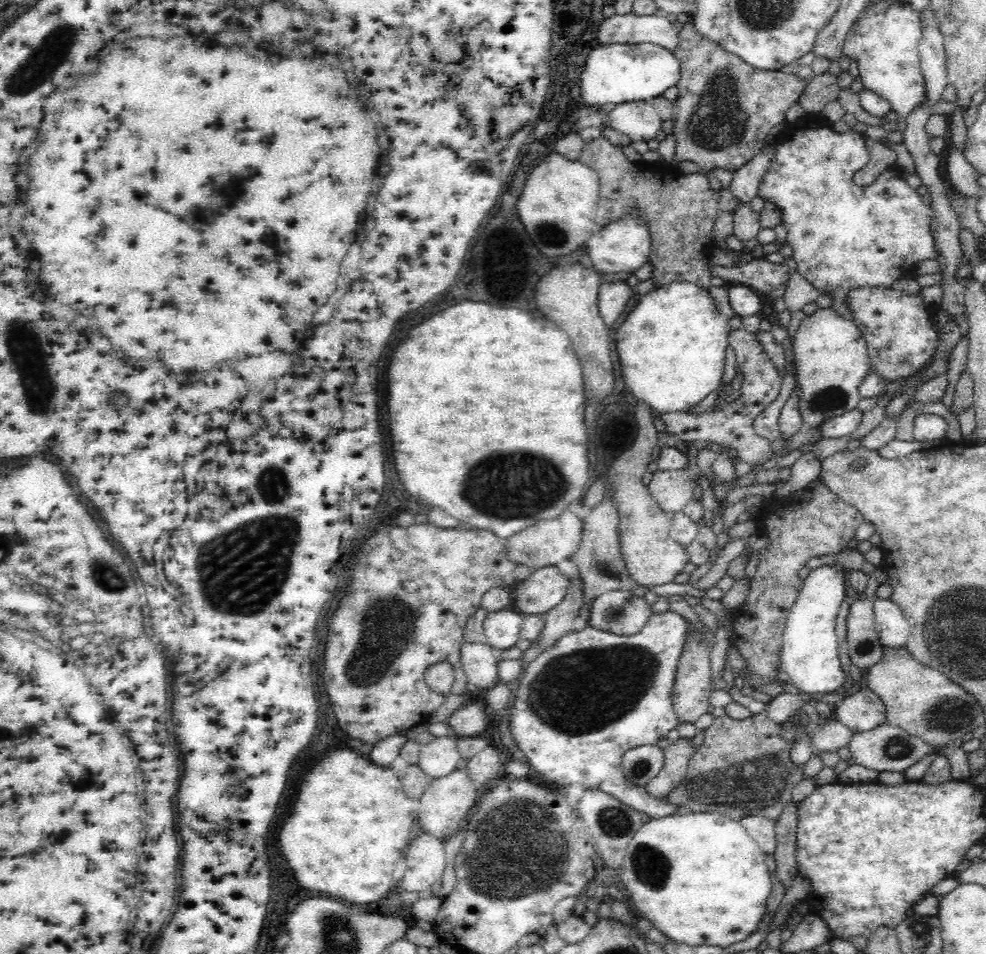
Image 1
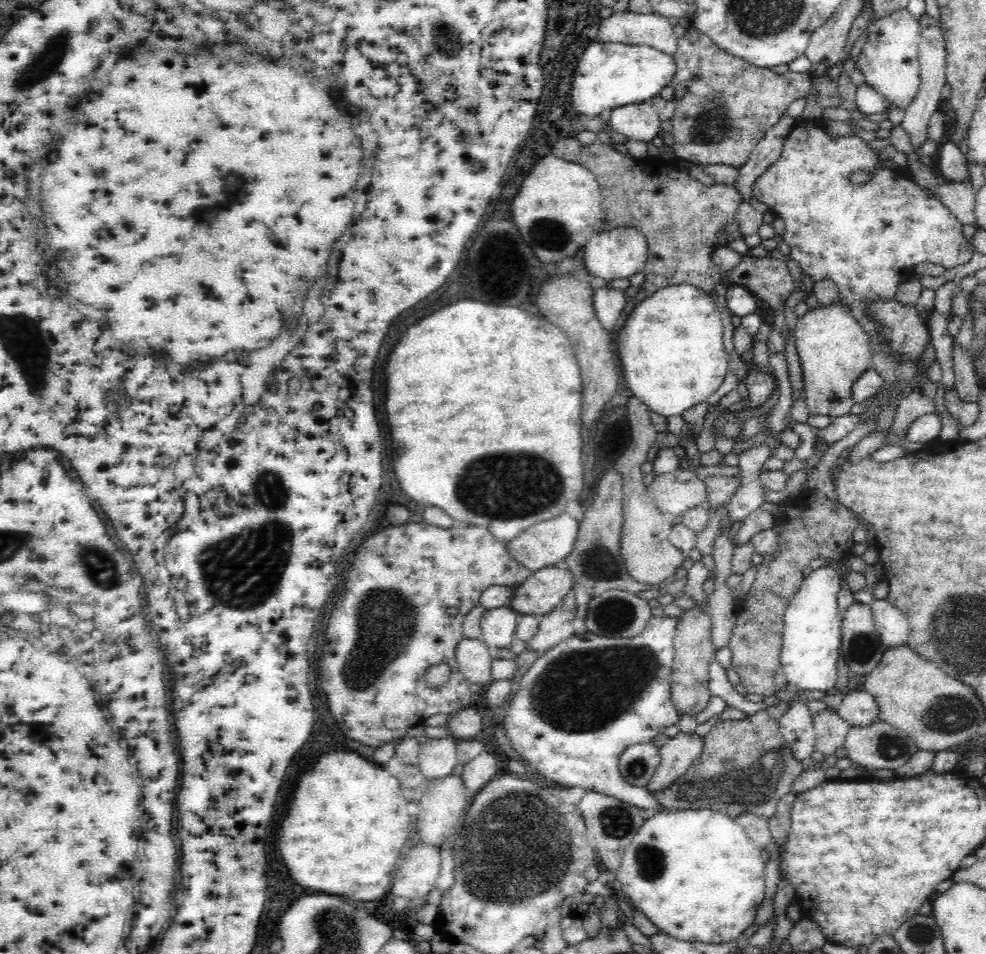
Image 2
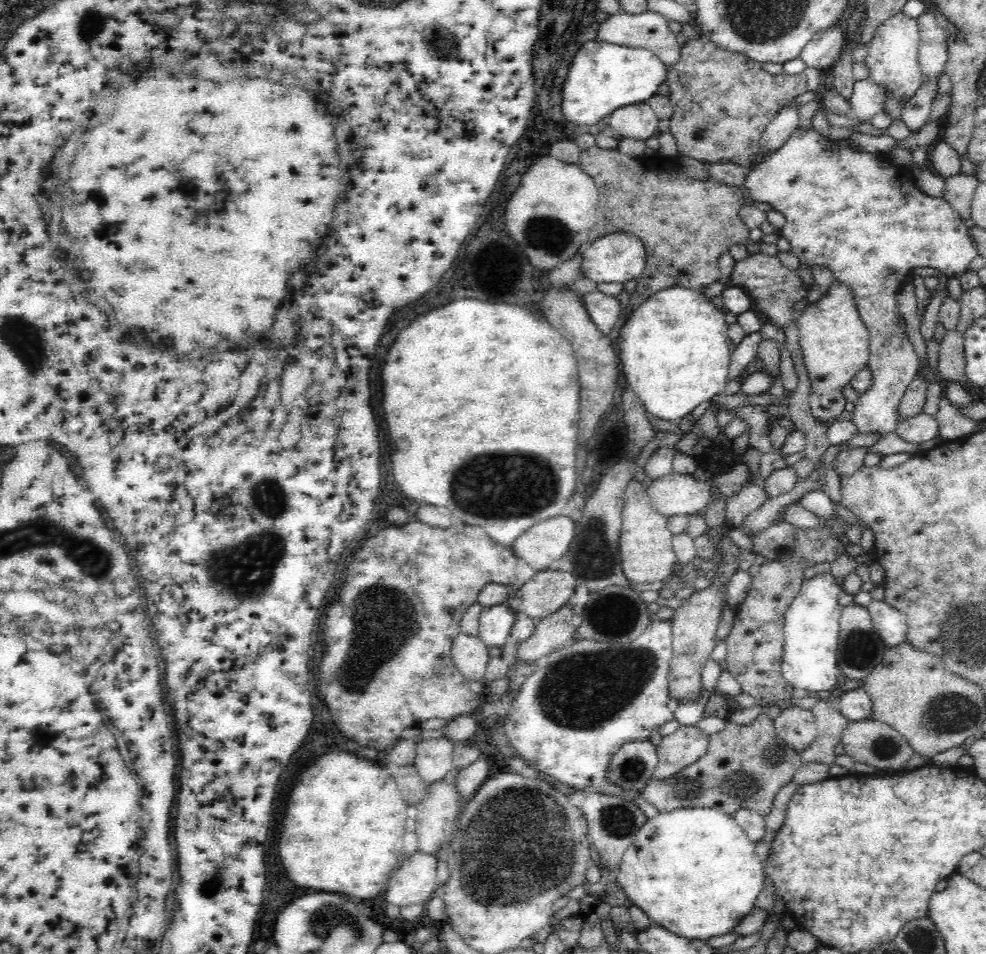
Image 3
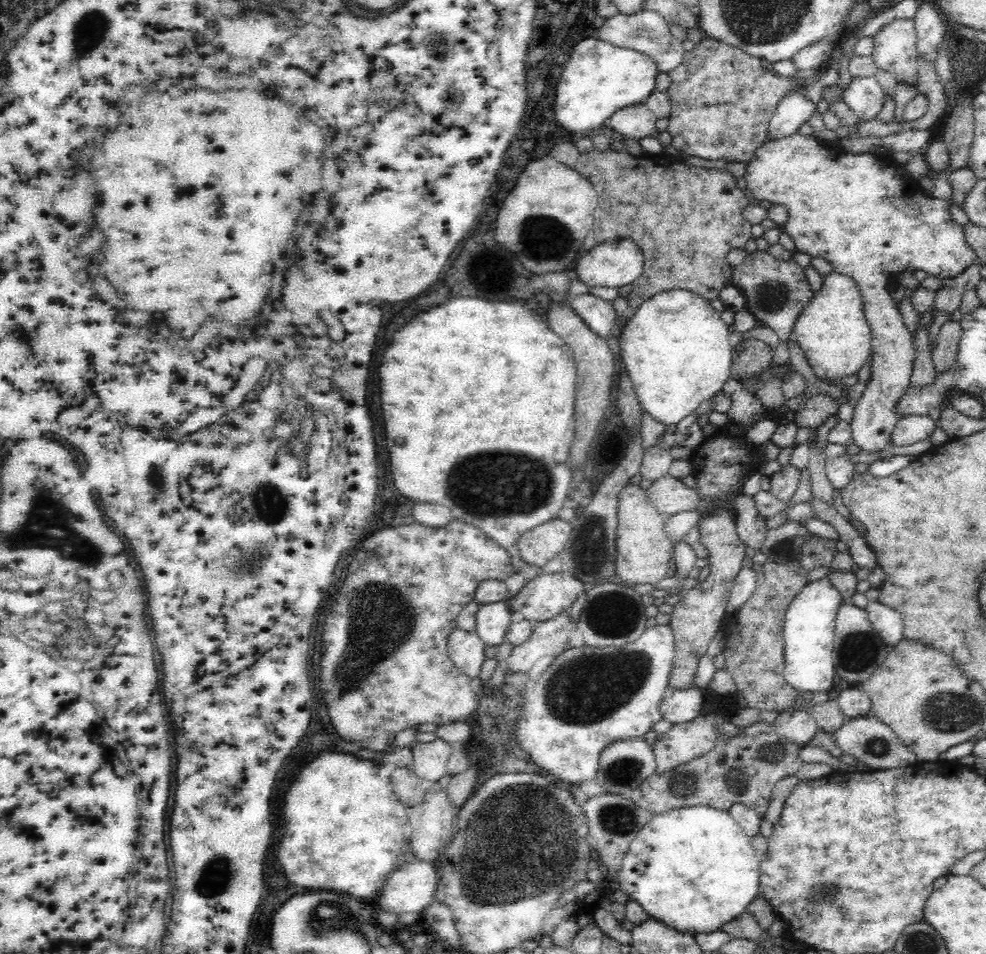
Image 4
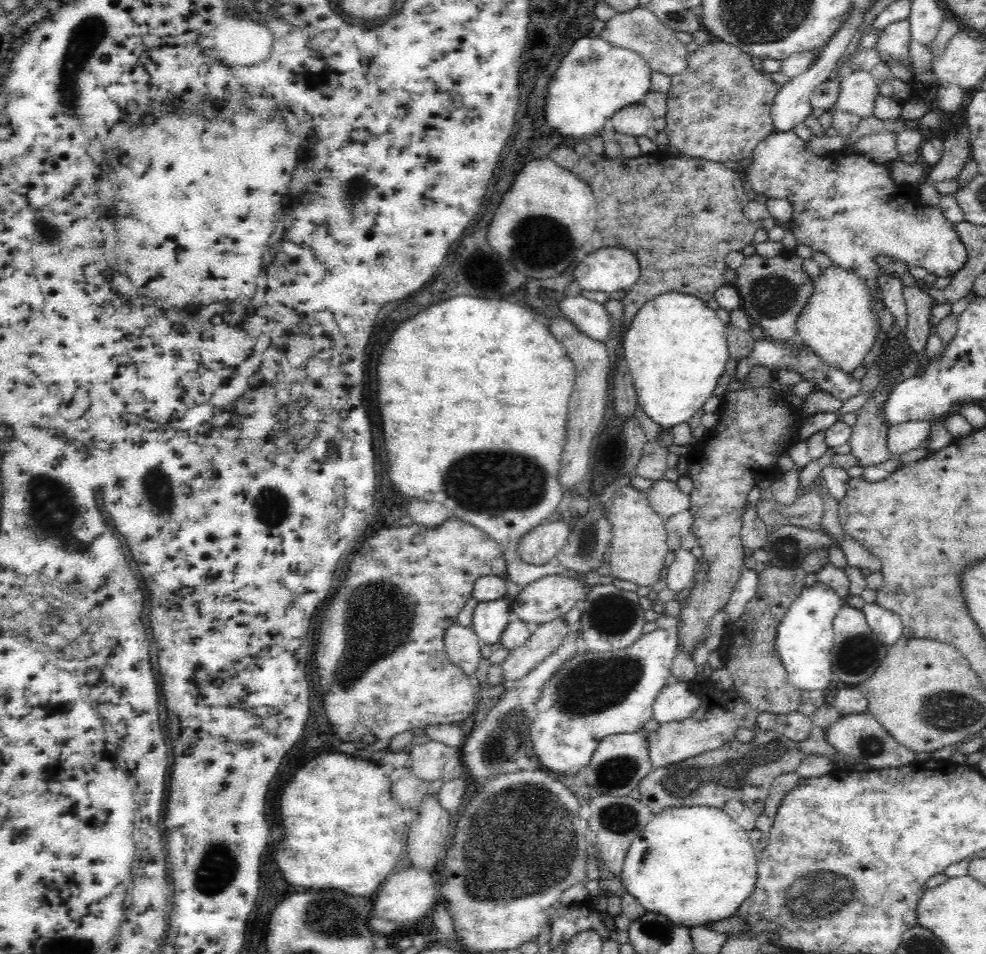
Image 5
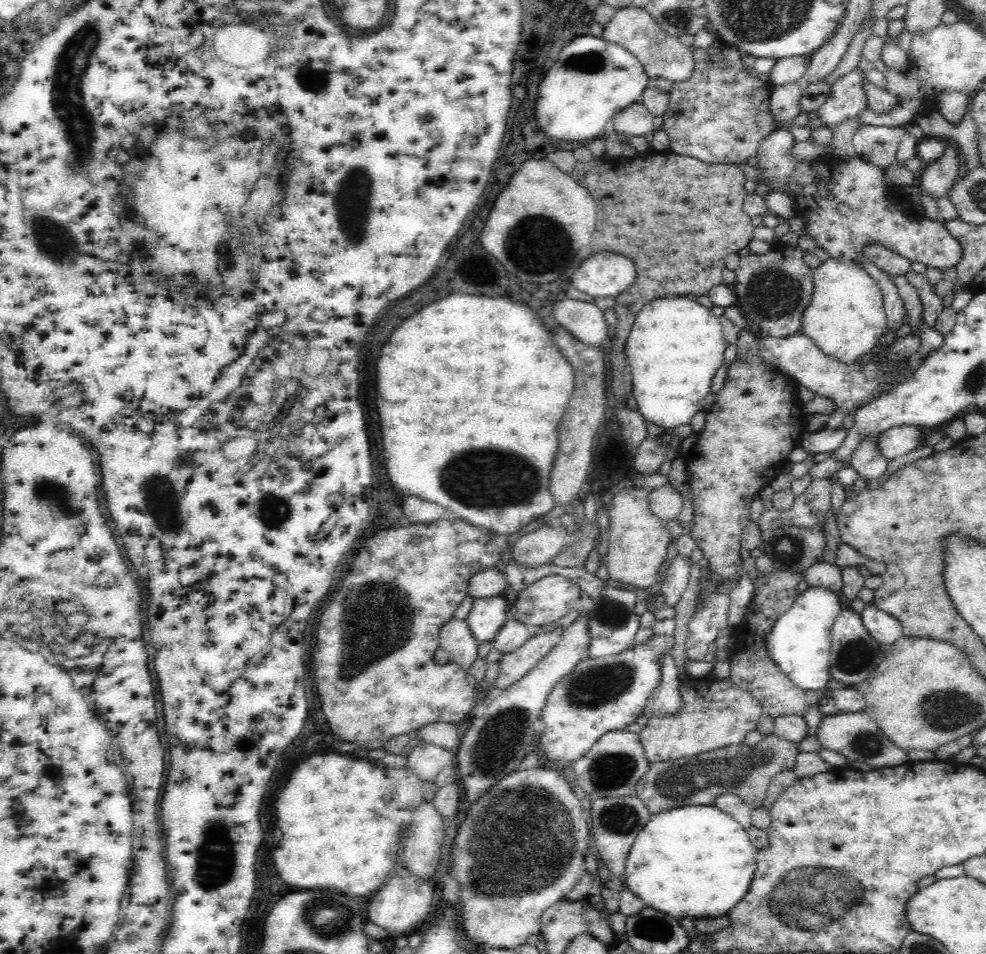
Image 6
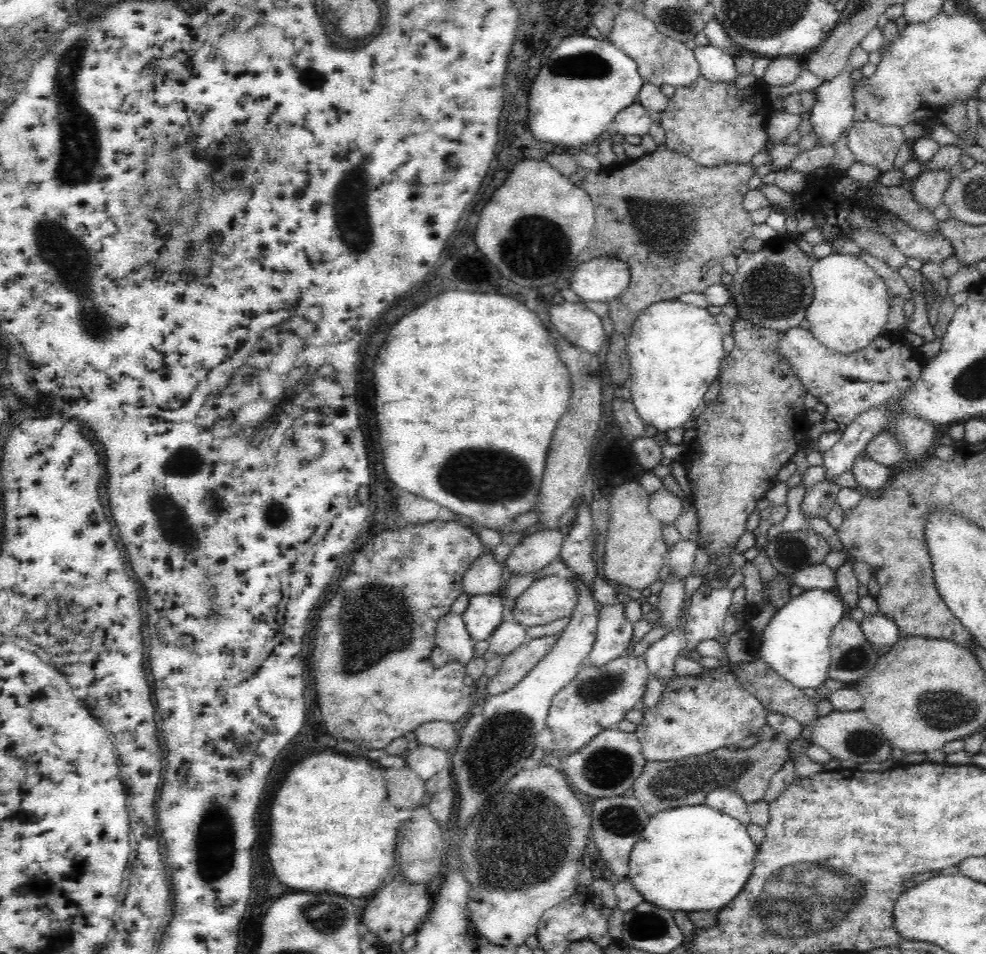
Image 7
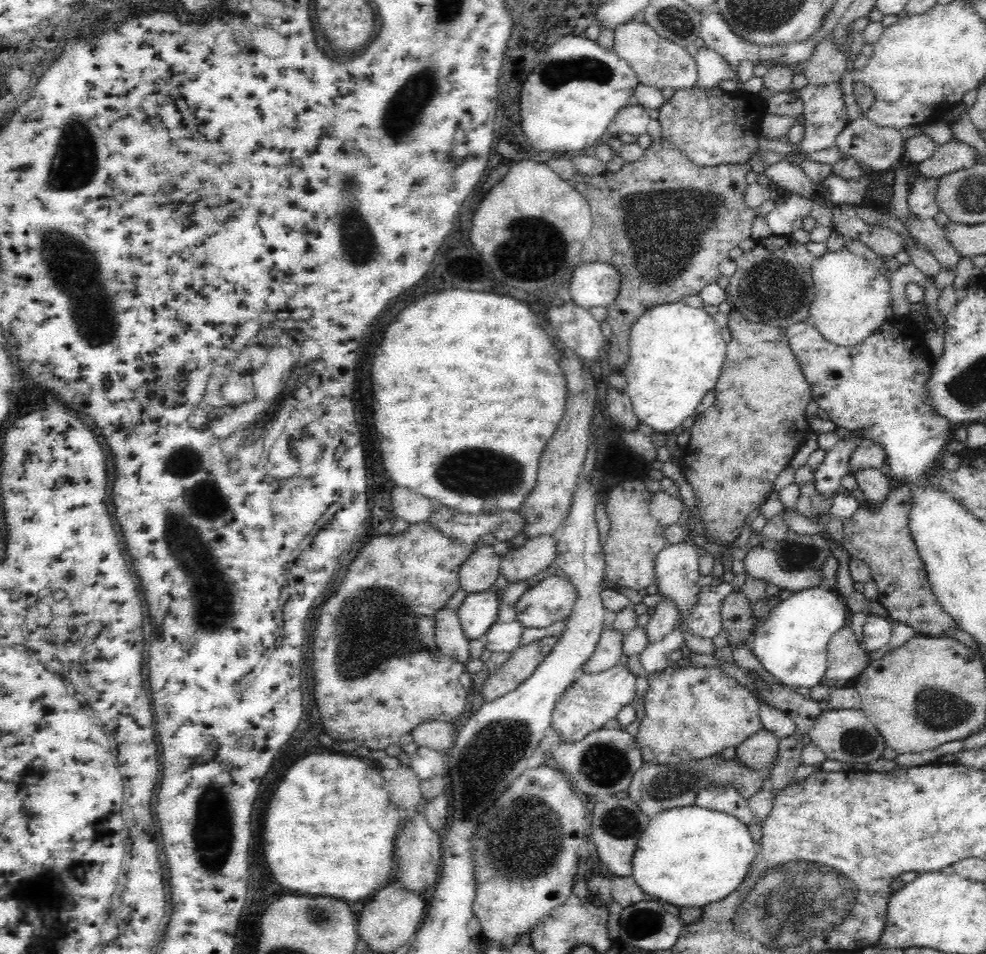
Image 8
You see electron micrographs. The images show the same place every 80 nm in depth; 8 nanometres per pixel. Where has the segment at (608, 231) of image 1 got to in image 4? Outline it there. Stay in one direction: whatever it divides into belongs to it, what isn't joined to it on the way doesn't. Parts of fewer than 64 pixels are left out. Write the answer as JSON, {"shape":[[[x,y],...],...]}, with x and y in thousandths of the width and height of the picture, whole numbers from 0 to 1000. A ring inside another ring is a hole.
{"shape":[[[639,251],[617,253],[589,264],[582,275],[582,291],[590,295],[596,302],[602,300],[615,300],[617,302],[629,302],[641,298],[651,287],[653,269],[647,257]]]}

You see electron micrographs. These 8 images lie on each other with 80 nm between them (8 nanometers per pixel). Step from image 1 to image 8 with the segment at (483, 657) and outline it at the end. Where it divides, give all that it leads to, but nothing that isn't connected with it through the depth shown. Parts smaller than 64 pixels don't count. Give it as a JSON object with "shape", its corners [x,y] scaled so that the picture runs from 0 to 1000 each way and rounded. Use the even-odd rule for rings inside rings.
{"shape":[[[462,638],[442,639],[439,649],[441,672],[447,683],[470,695],[477,691],[475,670],[471,667]]]}

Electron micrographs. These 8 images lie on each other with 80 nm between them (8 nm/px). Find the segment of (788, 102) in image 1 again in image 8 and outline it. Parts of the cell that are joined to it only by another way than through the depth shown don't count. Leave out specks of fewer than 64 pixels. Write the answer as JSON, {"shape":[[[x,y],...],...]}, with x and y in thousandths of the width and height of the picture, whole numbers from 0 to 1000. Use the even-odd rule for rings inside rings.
{"shape":[[[702,91],[685,94],[684,100],[674,105],[668,113],[667,126],[670,131],[670,144],[694,160],[700,170],[708,174],[726,174],[759,170],[761,161],[769,157],[769,143],[772,140],[770,130],[777,118],[775,102],[769,100],[761,102],[759,97],[746,94],[737,96],[727,91],[719,95]]]}

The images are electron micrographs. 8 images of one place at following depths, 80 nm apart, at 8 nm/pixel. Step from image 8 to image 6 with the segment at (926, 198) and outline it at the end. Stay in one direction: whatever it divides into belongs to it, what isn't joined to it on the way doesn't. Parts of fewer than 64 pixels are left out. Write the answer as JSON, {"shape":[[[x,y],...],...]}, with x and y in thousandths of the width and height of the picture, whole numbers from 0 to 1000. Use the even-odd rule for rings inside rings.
{"shape":[[[958,151],[958,160],[941,172],[929,183],[929,193],[934,204],[947,210],[960,205],[968,189],[972,187],[972,159],[966,151]]]}

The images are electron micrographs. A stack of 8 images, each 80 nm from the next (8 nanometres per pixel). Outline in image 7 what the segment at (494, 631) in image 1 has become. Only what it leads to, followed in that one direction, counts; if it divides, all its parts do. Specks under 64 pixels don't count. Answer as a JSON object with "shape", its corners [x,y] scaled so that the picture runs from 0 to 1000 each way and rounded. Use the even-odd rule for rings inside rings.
{"shape":[[[507,622],[477,624],[475,636],[468,647],[479,671],[494,671],[503,660],[503,656],[509,652],[510,628]]]}

